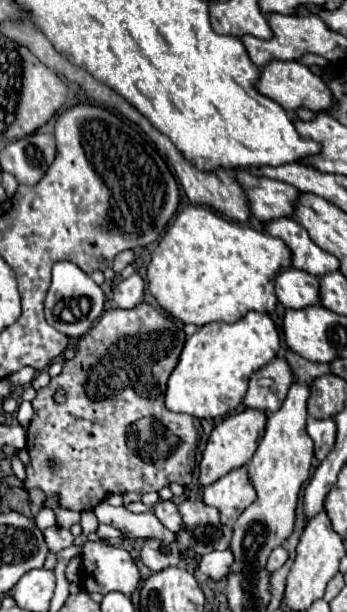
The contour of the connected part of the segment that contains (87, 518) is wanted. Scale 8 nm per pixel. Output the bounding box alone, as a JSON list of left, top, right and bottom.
[81,511,99,535]

